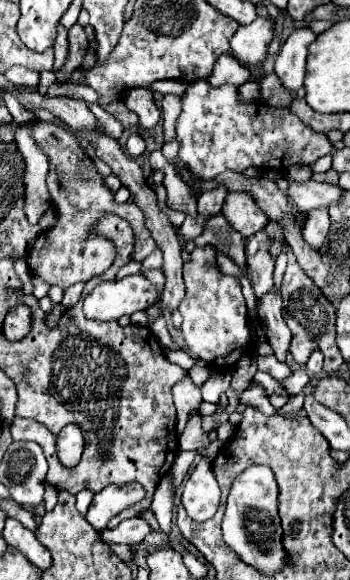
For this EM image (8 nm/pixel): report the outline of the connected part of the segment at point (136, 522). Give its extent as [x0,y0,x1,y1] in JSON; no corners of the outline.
[102,517,152,545]

